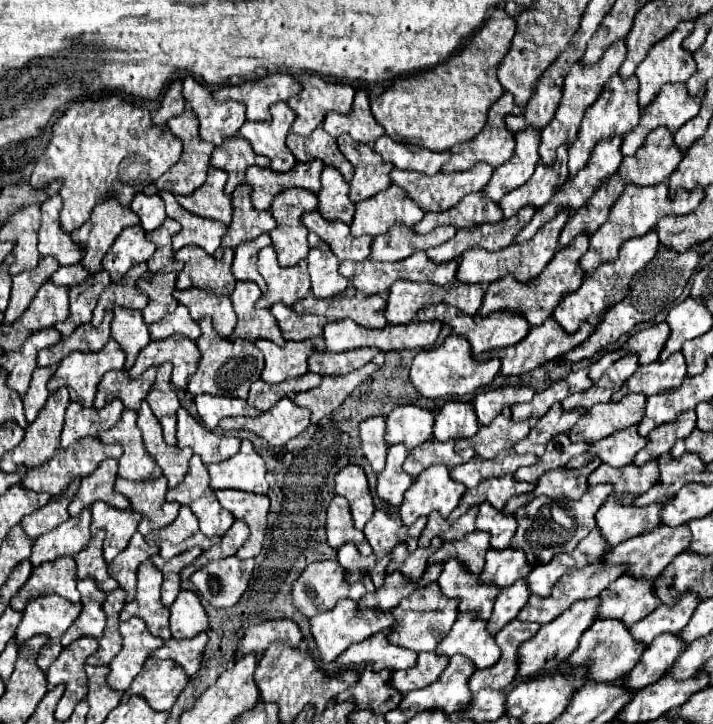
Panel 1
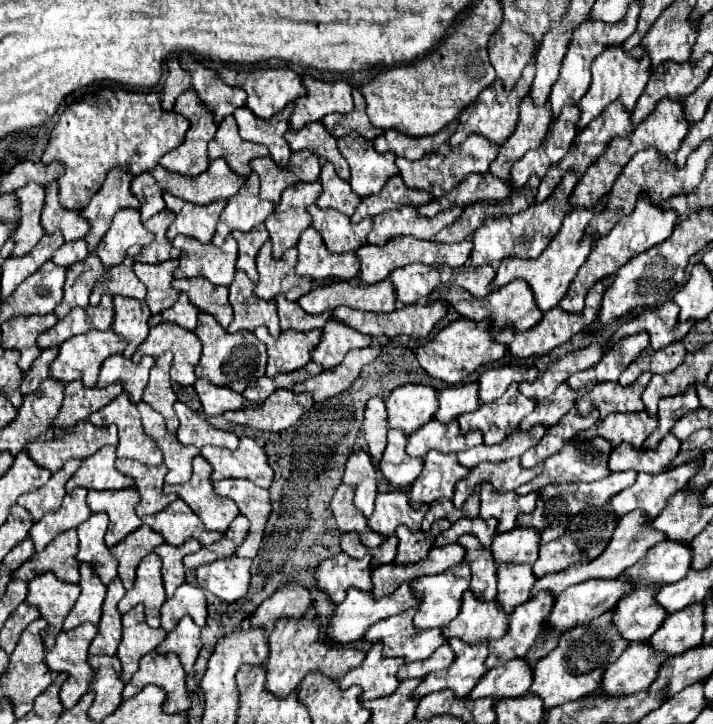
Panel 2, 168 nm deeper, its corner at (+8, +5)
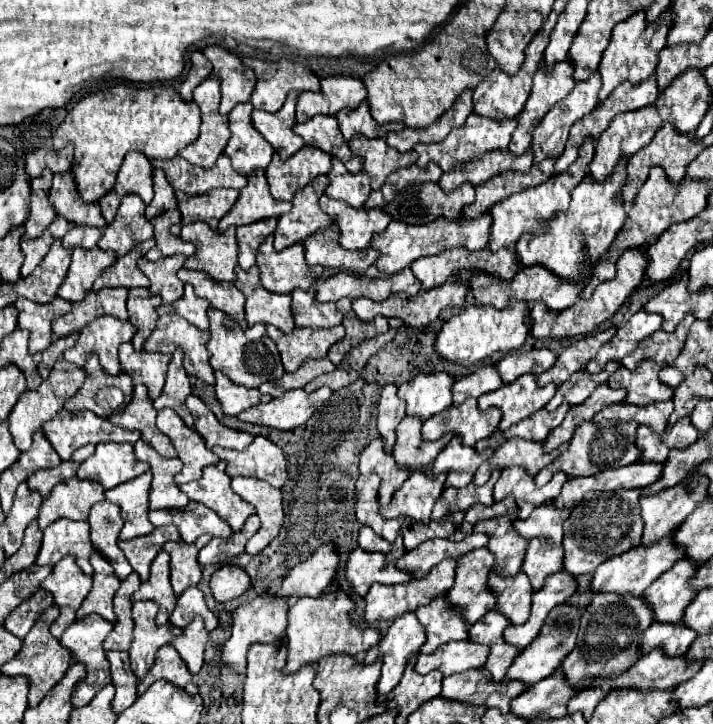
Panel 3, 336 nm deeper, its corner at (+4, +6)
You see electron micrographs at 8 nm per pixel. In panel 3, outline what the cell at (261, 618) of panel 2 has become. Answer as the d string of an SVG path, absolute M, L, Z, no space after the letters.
M322 544L310 558L296 564L284 578L278 598L296 600L302 596L320 596L332 582L338 568L338 552L334 544Z

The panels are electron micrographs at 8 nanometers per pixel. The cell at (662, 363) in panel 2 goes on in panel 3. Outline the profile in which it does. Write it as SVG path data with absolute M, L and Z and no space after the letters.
M686 314L686 318L680 322L680 326L676 326L676 330L672 334L664 332L664 330L656 330L656 334L650 334L648 338L644 338L642 342L638 342L636 350L632 350L632 354L628 354L622 364L628 370L634 370L638 366L640 360L652 358L656 362L666 362L672 364L676 360L676 356L680 354L680 350L684 348L684 340L688 334L690 324L694 322L694 314Z

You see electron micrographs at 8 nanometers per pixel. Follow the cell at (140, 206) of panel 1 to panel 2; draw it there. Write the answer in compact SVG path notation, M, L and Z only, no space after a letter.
M142 173L132 179L132 195L140 201L142 221L150 219L152 215L156 215L164 209L162 189L158 187L156 179L152 179L150 173Z

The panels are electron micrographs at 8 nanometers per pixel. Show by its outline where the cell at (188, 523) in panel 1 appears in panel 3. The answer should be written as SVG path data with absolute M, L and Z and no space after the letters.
M190 502L182 510L152 510L150 522L154 526L174 524L180 530L182 540L188 544L202 534L212 534L216 538L228 538L234 534L232 528L224 520L220 520L214 510L196 502Z

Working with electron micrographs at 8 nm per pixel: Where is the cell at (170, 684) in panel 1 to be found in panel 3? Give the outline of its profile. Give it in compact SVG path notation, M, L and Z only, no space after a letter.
M170 644L162 646L158 650L154 666L146 674L146 678L140 680L140 684L138 684L138 694L144 694L148 690L148 686L156 680L168 680L168 682L184 688L188 694L198 694L198 686L194 686L192 674L188 672L186 662L180 658L176 648Z

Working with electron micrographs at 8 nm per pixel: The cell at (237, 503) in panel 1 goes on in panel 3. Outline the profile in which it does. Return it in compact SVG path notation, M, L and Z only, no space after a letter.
M244 476L232 478L232 490L258 510L262 526L248 540L246 552L252 556L260 554L262 548L266 548L278 536L280 526L284 522L282 492L264 480L252 480L252 478L244 478Z

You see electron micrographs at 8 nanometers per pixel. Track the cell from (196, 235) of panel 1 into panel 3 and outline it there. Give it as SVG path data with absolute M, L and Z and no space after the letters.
M216 188L210 190L208 194L190 196L176 190L176 198L178 198L178 208L182 212L180 226L188 222L206 222L212 230L216 230L220 218L228 214L228 210L234 206L238 192L232 188Z

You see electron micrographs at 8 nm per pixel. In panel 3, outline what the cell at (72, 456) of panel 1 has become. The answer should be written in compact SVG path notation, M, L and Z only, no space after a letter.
M60 410L56 418L44 424L44 434L62 460L68 460L74 450L78 450L88 442L90 444L100 444L100 442L134 444L140 438L136 430L114 426L108 418L100 418L88 410L84 414L68 414L68 410Z

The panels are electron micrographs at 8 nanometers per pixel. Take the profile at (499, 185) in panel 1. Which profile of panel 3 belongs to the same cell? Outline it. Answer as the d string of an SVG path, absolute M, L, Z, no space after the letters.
M568 60L556 62L556 66L548 72L546 68L538 68L534 74L532 94L518 116L518 126L512 134L512 142L508 150L516 156L524 154L532 142L532 130L544 118L544 114L570 90L574 88L572 82L572 66Z

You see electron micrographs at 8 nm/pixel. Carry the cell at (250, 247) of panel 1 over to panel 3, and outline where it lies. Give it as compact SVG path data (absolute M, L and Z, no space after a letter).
M264 218L260 222L254 222L252 226L240 226L238 228L238 264L240 268L248 270L256 262L258 246L276 230L278 218Z

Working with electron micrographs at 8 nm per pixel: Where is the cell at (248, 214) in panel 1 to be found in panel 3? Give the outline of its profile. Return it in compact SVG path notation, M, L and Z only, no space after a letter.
M256 170L256 174L248 176L248 184L240 190L240 196L232 210L220 220L218 230L224 232L230 226L242 226L270 216L282 216L288 210L292 210L292 204L272 198L266 182L266 172Z

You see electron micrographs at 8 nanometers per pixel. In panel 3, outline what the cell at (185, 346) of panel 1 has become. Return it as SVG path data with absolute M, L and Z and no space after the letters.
M166 314L158 318L154 332L144 344L144 350L156 352L156 350L180 346L184 350L186 372L192 376L198 376L206 384L216 384L216 376L208 362L208 356L210 356L206 350L208 338L210 338L208 332L198 330L178 314Z

